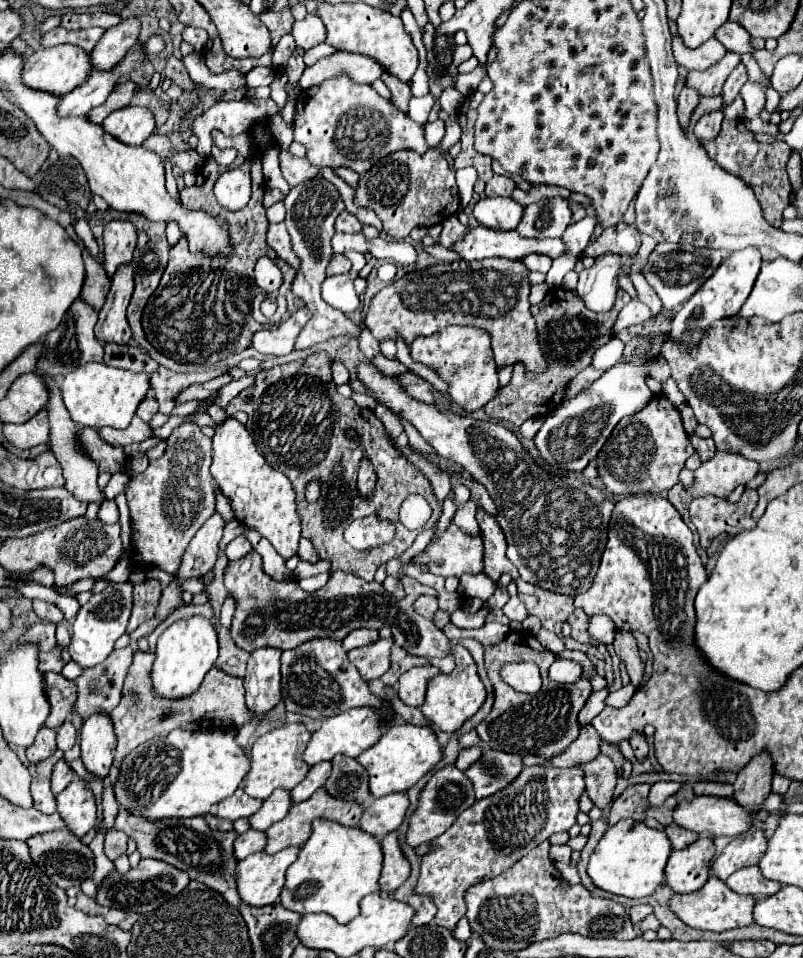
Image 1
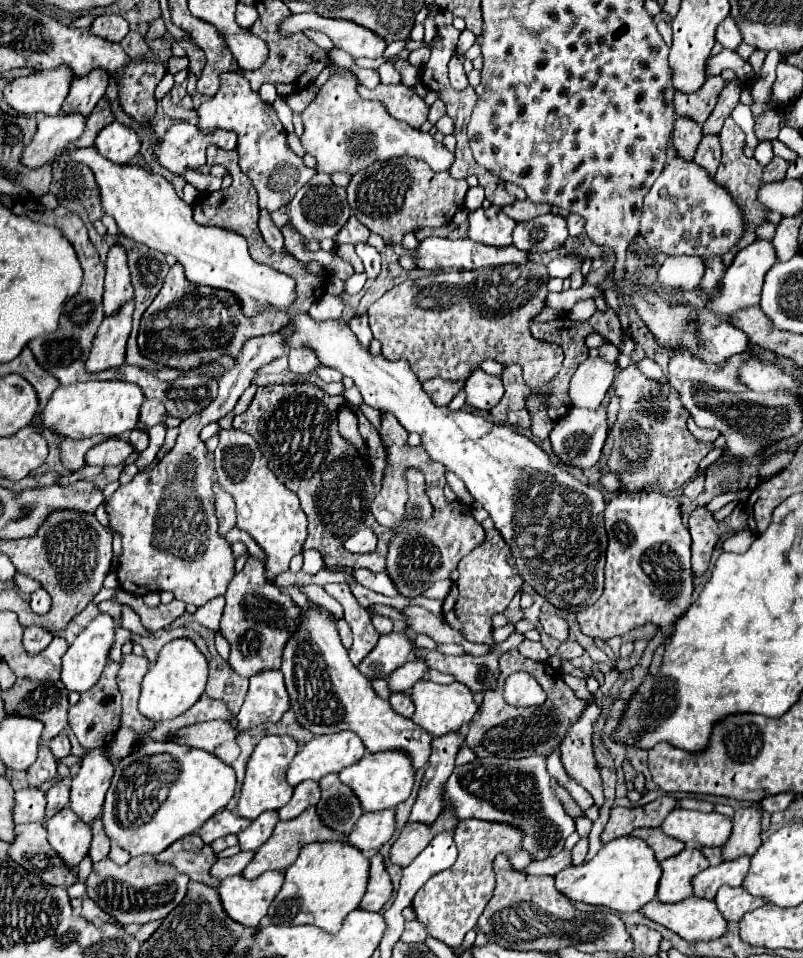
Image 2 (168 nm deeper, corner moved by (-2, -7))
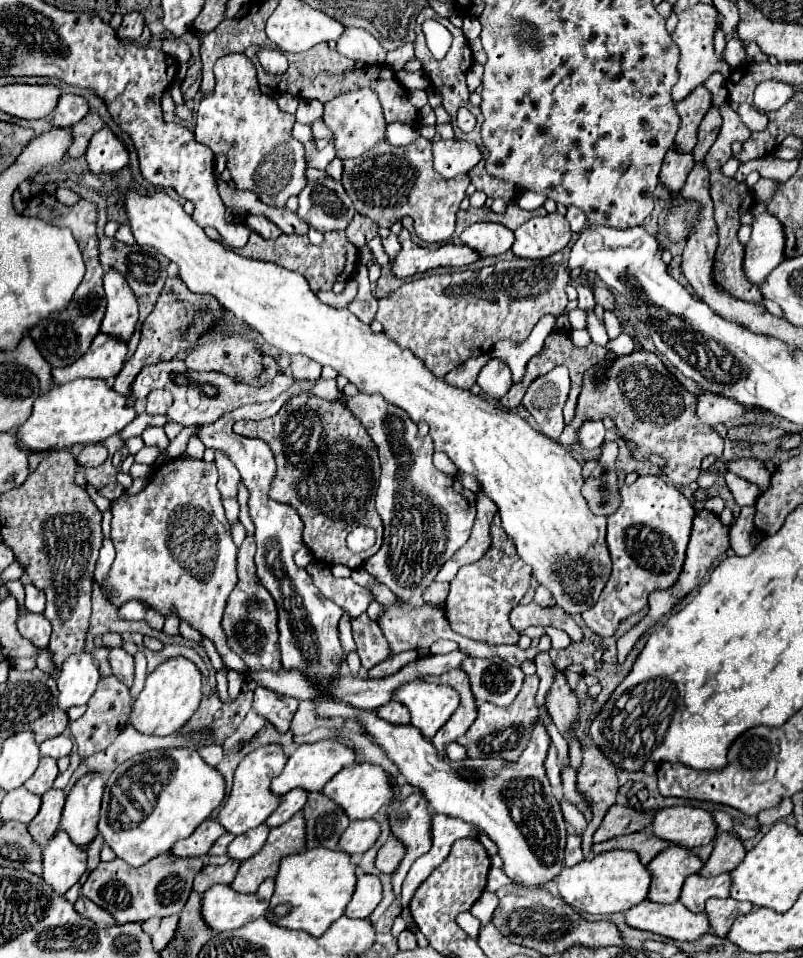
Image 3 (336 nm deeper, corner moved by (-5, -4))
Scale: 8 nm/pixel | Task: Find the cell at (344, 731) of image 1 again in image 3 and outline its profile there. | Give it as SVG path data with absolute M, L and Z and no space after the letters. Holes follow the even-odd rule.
M324 739L324 741L316 741L310 745L300 745L286 761L282 773L278 777L272 779L270 791L276 795L286 795L290 789L304 789L308 793L312 791L320 791L338 771L342 771L348 765L354 765L356 755L352 751L352 747L336 741L336 739Z

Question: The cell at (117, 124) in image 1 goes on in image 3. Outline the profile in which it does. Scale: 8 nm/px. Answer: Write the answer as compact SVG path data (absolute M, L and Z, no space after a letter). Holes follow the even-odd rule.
M108 127L94 133L84 157L92 173L114 173L128 165L124 143Z

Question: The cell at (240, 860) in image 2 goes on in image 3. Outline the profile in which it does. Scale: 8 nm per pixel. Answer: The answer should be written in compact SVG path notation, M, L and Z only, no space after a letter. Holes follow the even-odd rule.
M228 861L228 863L220 865L220 867L210 867L210 865L204 867L204 869L196 875L196 879L194 879L194 883L192 883L192 891L204 893L204 891L210 889L212 885L230 885L232 879L236 877L238 865L240 865L240 863L236 863L236 861Z

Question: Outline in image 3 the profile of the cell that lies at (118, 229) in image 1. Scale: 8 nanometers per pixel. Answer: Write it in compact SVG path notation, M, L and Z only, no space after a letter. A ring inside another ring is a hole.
M108 269L104 275L104 291L108 307L100 331L104 335L128 343L138 321L136 297L128 287L128 283L124 281L124 277L120 277L120 273L116 273L114 269Z

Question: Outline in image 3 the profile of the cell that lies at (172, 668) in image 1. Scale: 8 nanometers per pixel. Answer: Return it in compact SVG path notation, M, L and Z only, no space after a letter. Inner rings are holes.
M184 657L168 659L146 677L146 685L132 705L128 725L132 725L136 731L144 735L158 735L158 737L172 735L190 721L190 717L196 713L200 705L200 699L202 699L202 675L198 667Z

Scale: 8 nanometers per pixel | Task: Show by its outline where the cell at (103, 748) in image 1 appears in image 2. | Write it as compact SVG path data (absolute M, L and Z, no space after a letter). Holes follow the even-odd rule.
M91 748L81 760L81 770L71 784L69 808L85 822L93 822L103 808L105 792L113 778L113 762L105 748Z

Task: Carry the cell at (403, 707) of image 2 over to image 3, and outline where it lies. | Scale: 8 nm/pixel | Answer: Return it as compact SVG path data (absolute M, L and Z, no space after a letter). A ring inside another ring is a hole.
M390 701L386 705L382 705L378 709L378 717L392 723L392 725L408 725L410 723L410 717L408 717L408 709L404 709L404 705L396 703L396 701Z

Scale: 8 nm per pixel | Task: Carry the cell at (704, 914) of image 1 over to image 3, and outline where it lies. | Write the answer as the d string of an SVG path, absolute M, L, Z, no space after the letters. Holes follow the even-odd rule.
M642 901L626 911L626 923L634 929L650 931L674 941L696 941L708 931L708 919L704 913L688 913L684 905L660 905Z

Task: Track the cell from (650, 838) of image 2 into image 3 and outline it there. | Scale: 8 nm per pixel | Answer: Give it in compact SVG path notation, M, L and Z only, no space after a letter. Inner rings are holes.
M638 831L632 835L624 835L624 837L616 837L616 839L608 839L604 843L598 843L592 847L592 853L606 853L606 851L614 851L614 849L626 849L626 851L634 851L638 853L642 865L648 865L648 861L652 861L652 857L660 851L664 851L668 847L666 841L660 841L652 831Z

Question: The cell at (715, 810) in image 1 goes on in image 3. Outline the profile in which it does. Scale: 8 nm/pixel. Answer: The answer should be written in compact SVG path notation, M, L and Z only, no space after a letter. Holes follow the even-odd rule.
M664 807L654 813L652 831L664 841L694 849L708 845L716 837L716 821L698 807Z

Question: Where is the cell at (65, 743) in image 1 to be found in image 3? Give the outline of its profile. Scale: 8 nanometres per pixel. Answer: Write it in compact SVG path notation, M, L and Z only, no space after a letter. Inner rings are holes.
M62 733L58 737L52 737L48 741L44 741L40 745L40 757L52 757L52 759L60 759L66 757L72 749L72 741L68 733Z

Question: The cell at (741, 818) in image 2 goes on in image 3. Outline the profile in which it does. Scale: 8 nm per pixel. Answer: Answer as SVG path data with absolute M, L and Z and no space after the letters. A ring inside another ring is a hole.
M720 833L716 837L710 859L704 863L704 867L698 871L698 875L716 877L720 873L728 873L744 859L744 855L746 855L746 851L744 851L744 843L740 839L734 839L728 833Z

